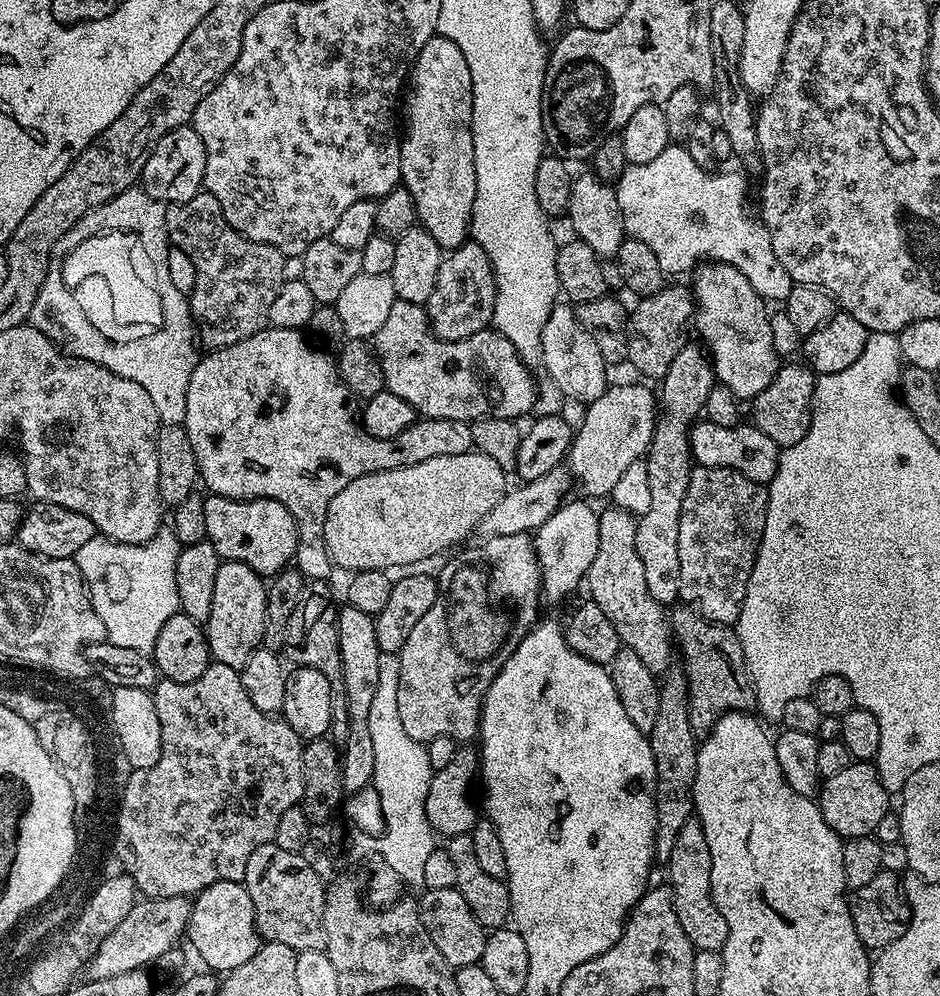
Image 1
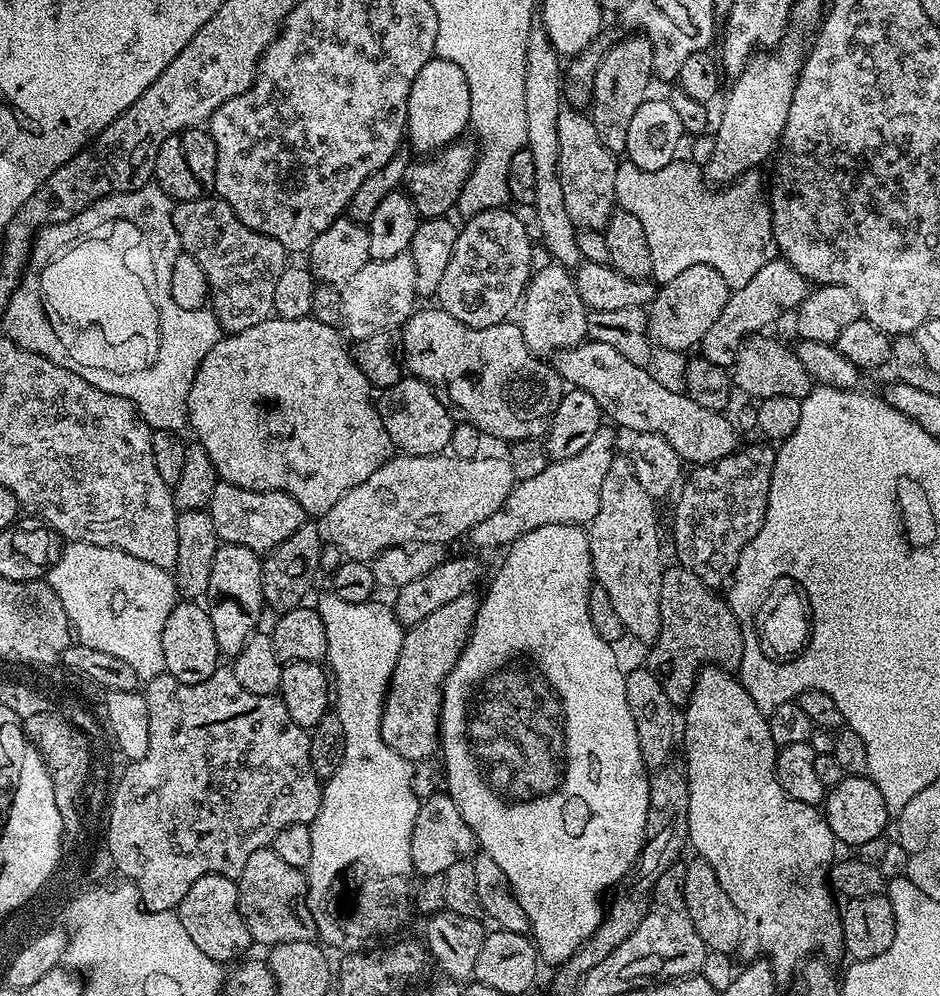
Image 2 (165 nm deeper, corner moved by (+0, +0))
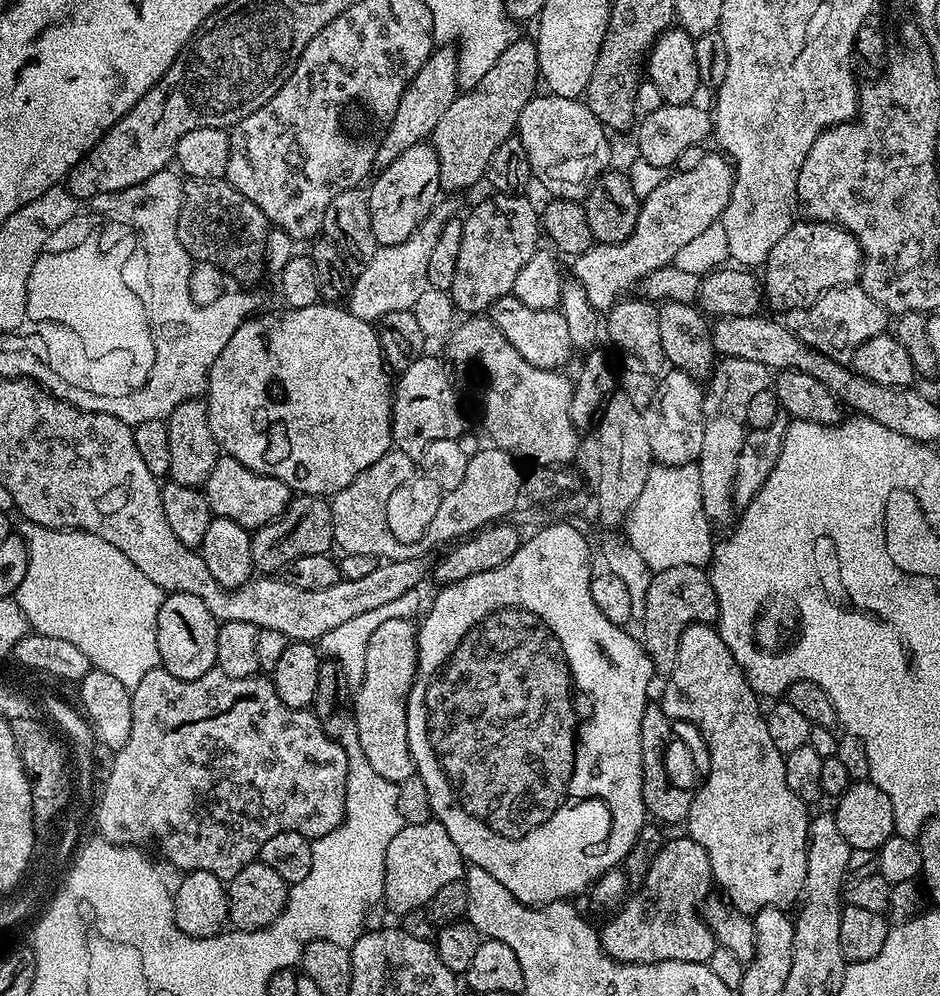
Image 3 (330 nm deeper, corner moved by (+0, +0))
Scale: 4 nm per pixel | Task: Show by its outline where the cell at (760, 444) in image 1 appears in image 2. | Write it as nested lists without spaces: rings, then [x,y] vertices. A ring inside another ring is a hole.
[[[585,339],[572,348],[564,349],[555,360],[555,371],[559,372],[565,385],[594,394],[601,413],[607,419],[609,416],[614,423],[629,428],[632,434],[656,432],[674,446],[681,461],[688,463],[689,460],[689,465],[715,464],[738,447],[736,428],[727,420],[727,415],[706,410],[683,391],[667,388],[647,372],[647,367],[631,364],[618,354],[618,350],[606,346],[606,342]]]

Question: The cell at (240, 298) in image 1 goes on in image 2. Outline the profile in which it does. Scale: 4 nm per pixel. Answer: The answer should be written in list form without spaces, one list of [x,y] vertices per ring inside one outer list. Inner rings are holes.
[[[213,194],[197,200],[179,201],[172,209],[174,230],[180,239],[183,255],[194,258],[198,266],[202,266],[202,274],[206,274],[206,282],[210,293],[210,310],[218,318],[221,329],[225,333],[250,330],[250,326],[258,326],[258,322],[269,319],[273,315],[274,289],[278,277],[286,267],[286,250],[277,240],[262,234],[258,230],[250,230],[225,200]]]

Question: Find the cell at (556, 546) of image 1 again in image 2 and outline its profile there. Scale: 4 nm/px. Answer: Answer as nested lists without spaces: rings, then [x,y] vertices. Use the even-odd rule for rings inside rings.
[[[547,524],[535,532],[518,538],[507,549],[507,552],[508,557],[505,558],[504,565],[497,570],[496,577],[493,578],[492,585],[488,588],[488,593],[485,594],[484,600],[482,596],[482,599],[479,601],[476,614],[472,617],[472,627],[460,657],[456,659],[456,665],[452,667],[450,674],[444,680],[444,691],[440,697],[440,743],[438,748],[442,753],[447,795],[451,796],[453,802],[458,806],[466,826],[470,826],[470,830],[476,835],[477,845],[482,849],[483,855],[494,858],[494,862],[498,862],[498,866],[502,866],[502,874],[506,874],[506,878],[512,887],[512,894],[522,906],[522,910],[528,919],[528,932],[532,943],[536,946],[539,959],[543,963],[545,960],[546,963],[552,964],[551,966],[559,966],[562,962],[566,962],[566,958],[570,958],[570,954],[574,954],[574,950],[578,950],[578,946],[582,946],[582,942],[586,942],[586,938],[590,938],[590,934],[594,934],[594,930],[598,930],[598,926],[604,920],[606,911],[606,893],[615,888],[616,883],[636,865],[636,859],[640,856],[640,851],[644,845],[644,837],[646,836],[646,810],[650,806],[650,794],[648,793],[650,772],[649,769],[644,767],[642,750],[638,746],[638,730],[634,726],[634,718],[630,714],[630,706],[626,702],[626,682],[624,681],[626,672],[625,669],[620,669],[620,660],[616,657],[615,652],[617,649],[613,645],[606,643],[602,638],[598,638],[598,632],[594,630],[594,624],[590,622],[588,599],[594,583],[592,555],[588,545],[582,544],[581,525]]]

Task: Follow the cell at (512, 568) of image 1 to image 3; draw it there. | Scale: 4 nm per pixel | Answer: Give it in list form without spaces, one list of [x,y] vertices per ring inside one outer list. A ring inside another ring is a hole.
[[[390,618],[374,630],[366,646],[366,674],[355,689],[356,701],[351,701],[350,716],[370,762],[382,778],[399,786],[406,778],[416,775],[414,758],[406,738],[406,714],[408,713],[408,695],[416,677],[416,634],[417,625],[409,618]]]

